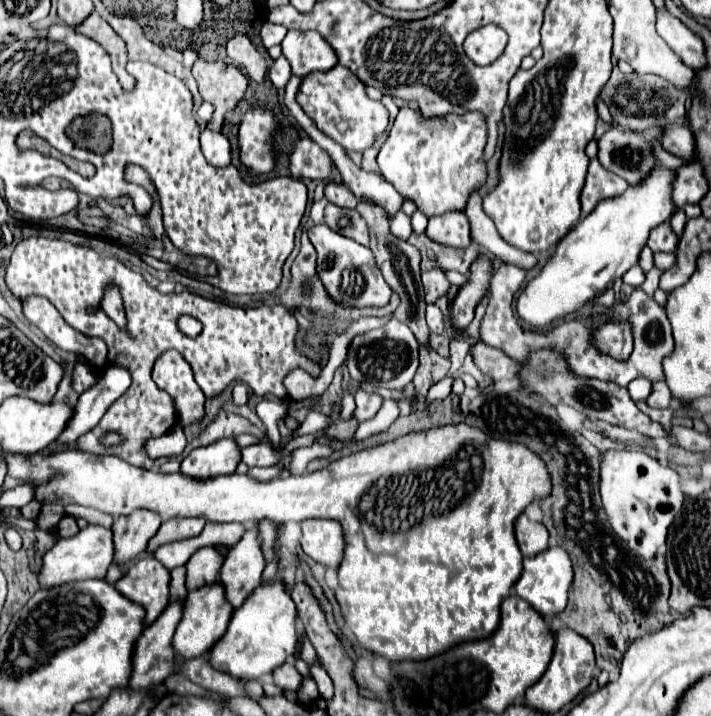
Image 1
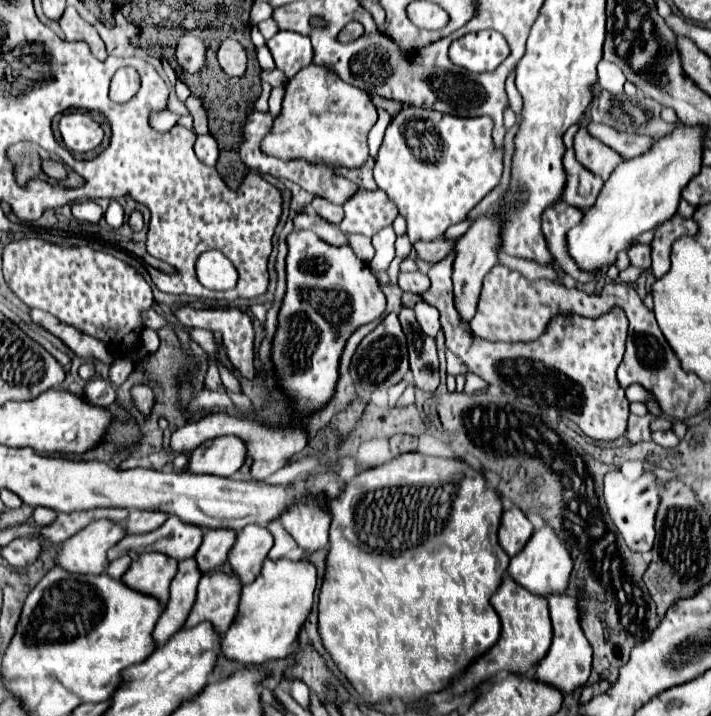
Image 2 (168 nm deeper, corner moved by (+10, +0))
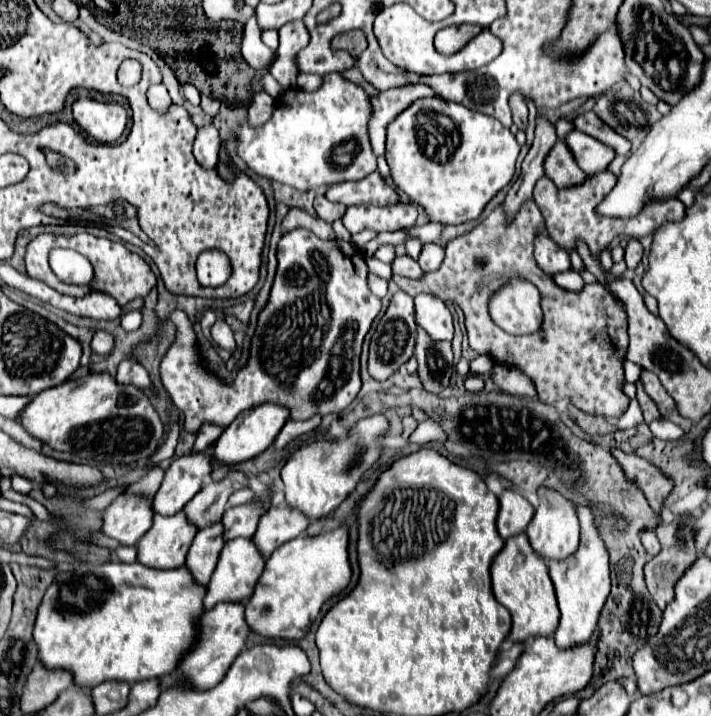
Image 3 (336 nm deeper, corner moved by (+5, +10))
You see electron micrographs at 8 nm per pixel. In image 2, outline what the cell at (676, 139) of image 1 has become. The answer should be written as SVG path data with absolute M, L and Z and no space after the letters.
M590 122L588 124L588 132L598 138L600 142L604 142L606 146L610 146L612 150L620 152L620 156L624 158L634 158L640 156L644 152L648 152L648 148L652 146L652 138L648 136L640 136L640 134L626 134L626 132L618 132L610 126L598 124L598 122Z

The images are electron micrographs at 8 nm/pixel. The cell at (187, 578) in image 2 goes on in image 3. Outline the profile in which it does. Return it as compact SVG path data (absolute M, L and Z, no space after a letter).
M215 524L197 532L185 560L185 568L191 572L197 584L207 586L223 546L225 542L221 538L221 524Z

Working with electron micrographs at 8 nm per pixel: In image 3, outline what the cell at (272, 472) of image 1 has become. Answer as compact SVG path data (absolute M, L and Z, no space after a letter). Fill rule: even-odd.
M297 228L283 234L277 248L277 276L271 298L259 314L251 342L249 364L239 370L233 384L223 384L199 366L197 340L187 314L174 310L169 320L177 324L177 340L161 362L161 380L183 414L183 430L199 434L205 422L227 428L243 410L261 404L279 404L289 410L287 420L339 414L361 388L359 354L371 322L381 310L381 300L369 290L369 270L357 270L343 252L343 240L321 240L311 230ZM349 326L349 360L333 360L333 346Z

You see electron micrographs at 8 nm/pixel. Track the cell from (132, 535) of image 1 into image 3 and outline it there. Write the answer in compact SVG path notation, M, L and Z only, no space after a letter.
M199 452L173 460L165 480L153 498L153 512L177 514L201 488L201 478L211 472L211 458Z

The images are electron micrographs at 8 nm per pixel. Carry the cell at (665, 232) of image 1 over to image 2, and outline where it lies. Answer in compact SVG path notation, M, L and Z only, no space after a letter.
M648 244L632 246L632 248L628 250L628 258L630 258L630 264L632 264L632 266L638 266L638 268L648 270L648 268L650 268L650 246L648 246Z

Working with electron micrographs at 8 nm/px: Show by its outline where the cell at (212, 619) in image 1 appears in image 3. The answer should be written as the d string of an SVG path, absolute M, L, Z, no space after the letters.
M237 538L233 542L227 542L225 548L221 550L217 568L207 584L207 594L203 598L205 610L211 610L217 602L245 602L251 596L253 586L263 572L263 564L265 562L261 554L257 554L257 548L253 546L251 538Z

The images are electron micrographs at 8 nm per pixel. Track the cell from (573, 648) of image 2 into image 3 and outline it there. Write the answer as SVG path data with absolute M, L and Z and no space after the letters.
M583 506L577 508L577 514L581 522L581 546L577 554L573 554L573 558L567 558L565 562L547 562L549 576L555 586L555 594L561 610L561 620L553 636L557 648L561 650L583 646L591 640L599 620L599 612L609 596L609 586L611 586L607 550L601 542L601 536L597 534L597 528L593 526L593 516Z

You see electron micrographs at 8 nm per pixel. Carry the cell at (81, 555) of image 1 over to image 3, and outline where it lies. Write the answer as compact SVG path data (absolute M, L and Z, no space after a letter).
M135 494L117 496L103 512L101 532L121 544L137 544L153 520L151 502Z

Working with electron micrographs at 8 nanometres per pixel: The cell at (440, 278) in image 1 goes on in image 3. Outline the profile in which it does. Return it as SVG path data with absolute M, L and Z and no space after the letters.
M397 256L393 260L393 274L399 276L407 276L407 278L421 278L425 272L421 270L419 262L409 258L409 256Z

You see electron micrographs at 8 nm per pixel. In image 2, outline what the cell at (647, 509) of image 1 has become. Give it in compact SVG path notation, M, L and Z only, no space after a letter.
M608 472L604 478L604 498L608 512L616 528L622 532L622 538L628 544L628 548L636 552L650 552L654 542L654 514L660 502L660 492L656 488L654 474L644 472L640 480L630 482L622 476L622 472Z

